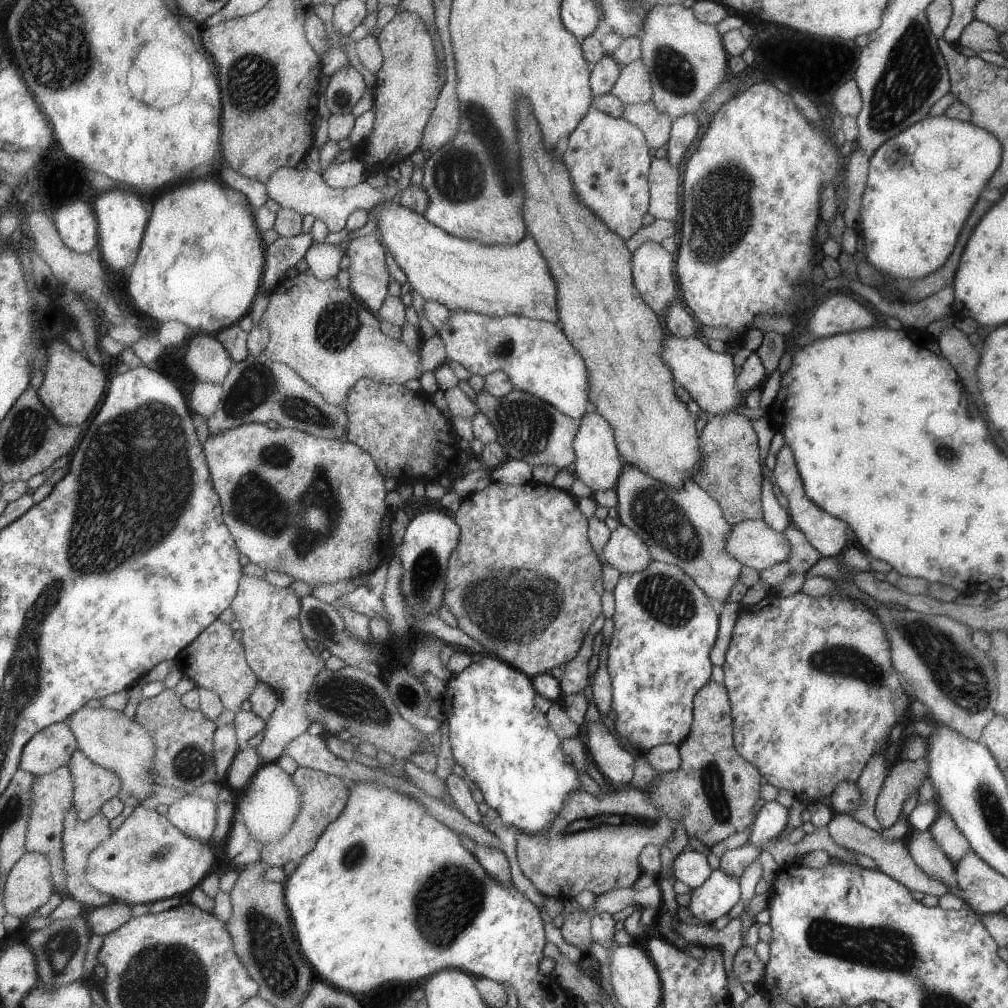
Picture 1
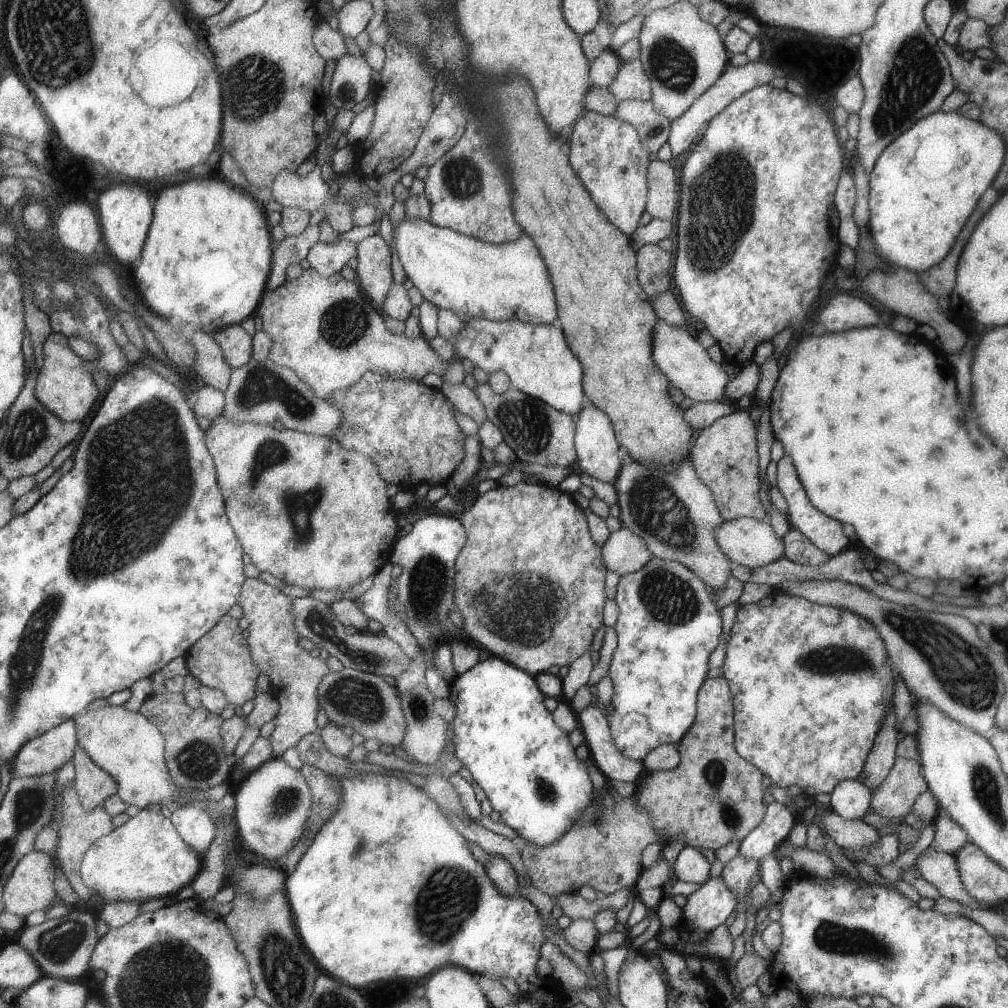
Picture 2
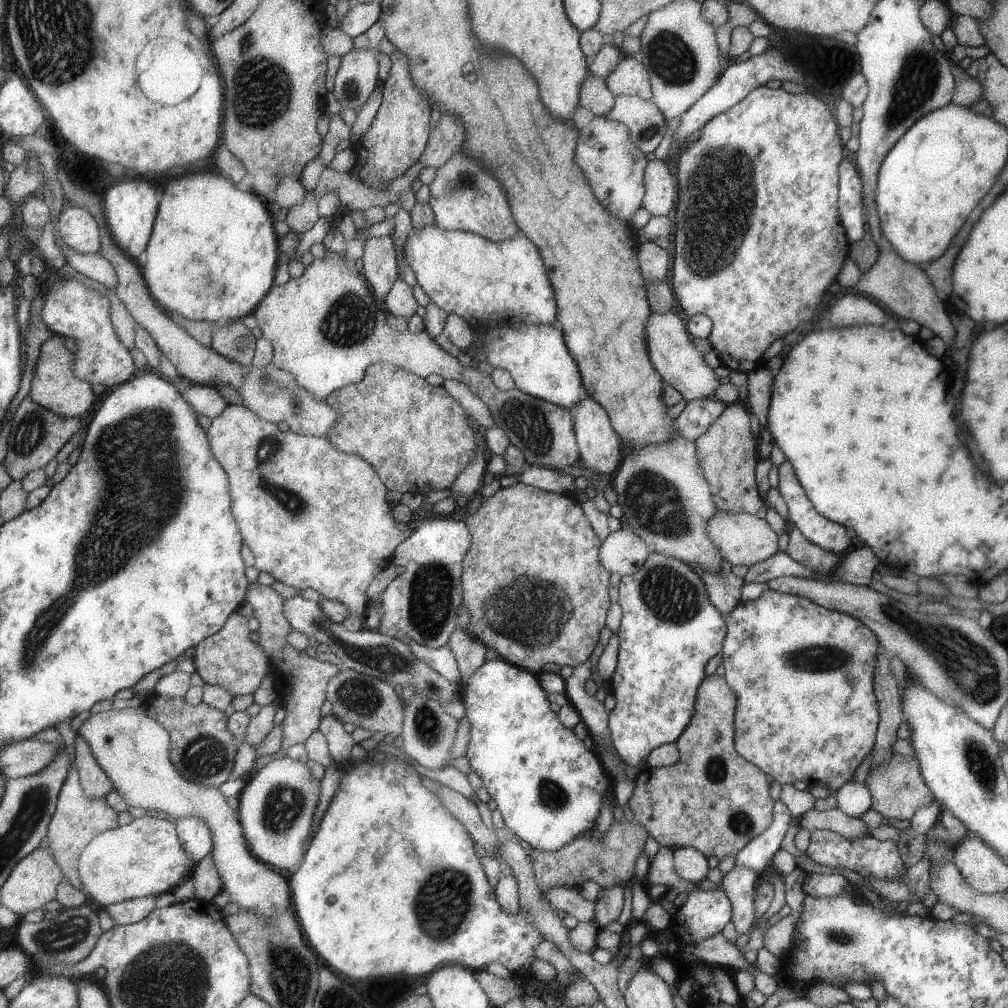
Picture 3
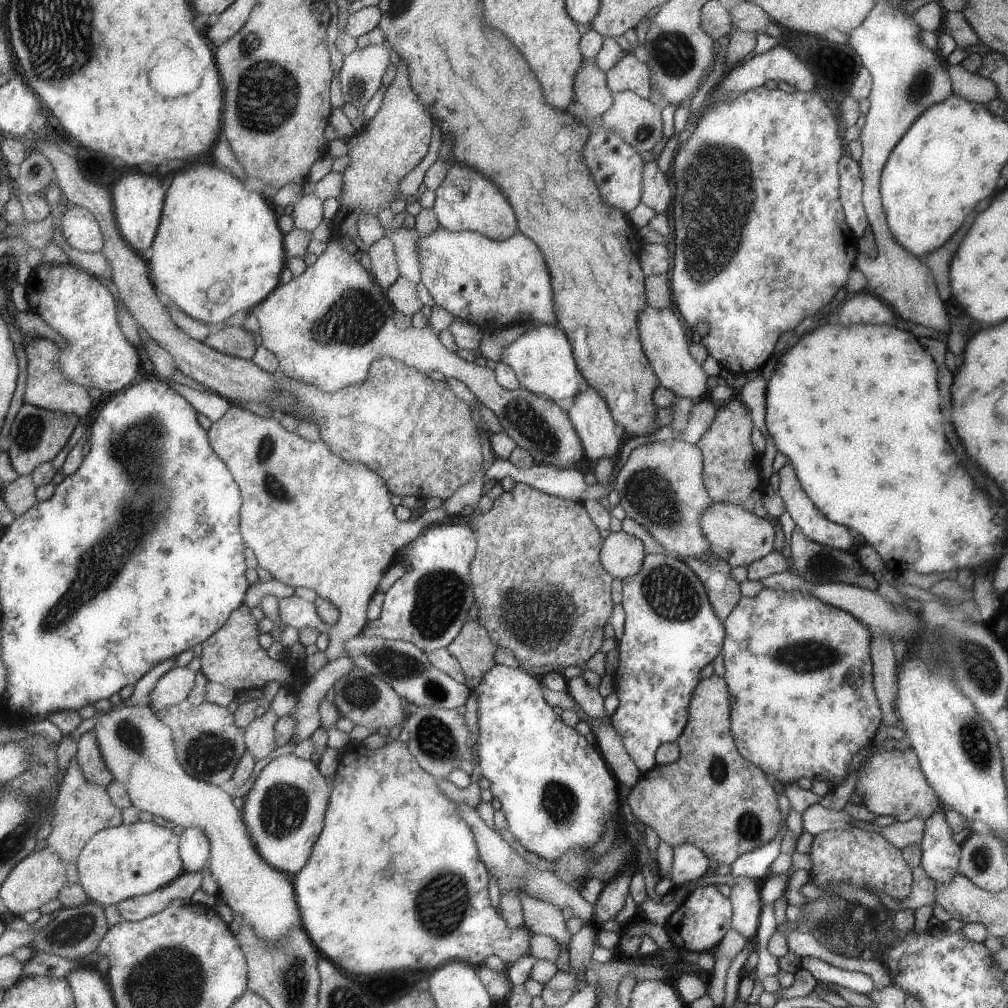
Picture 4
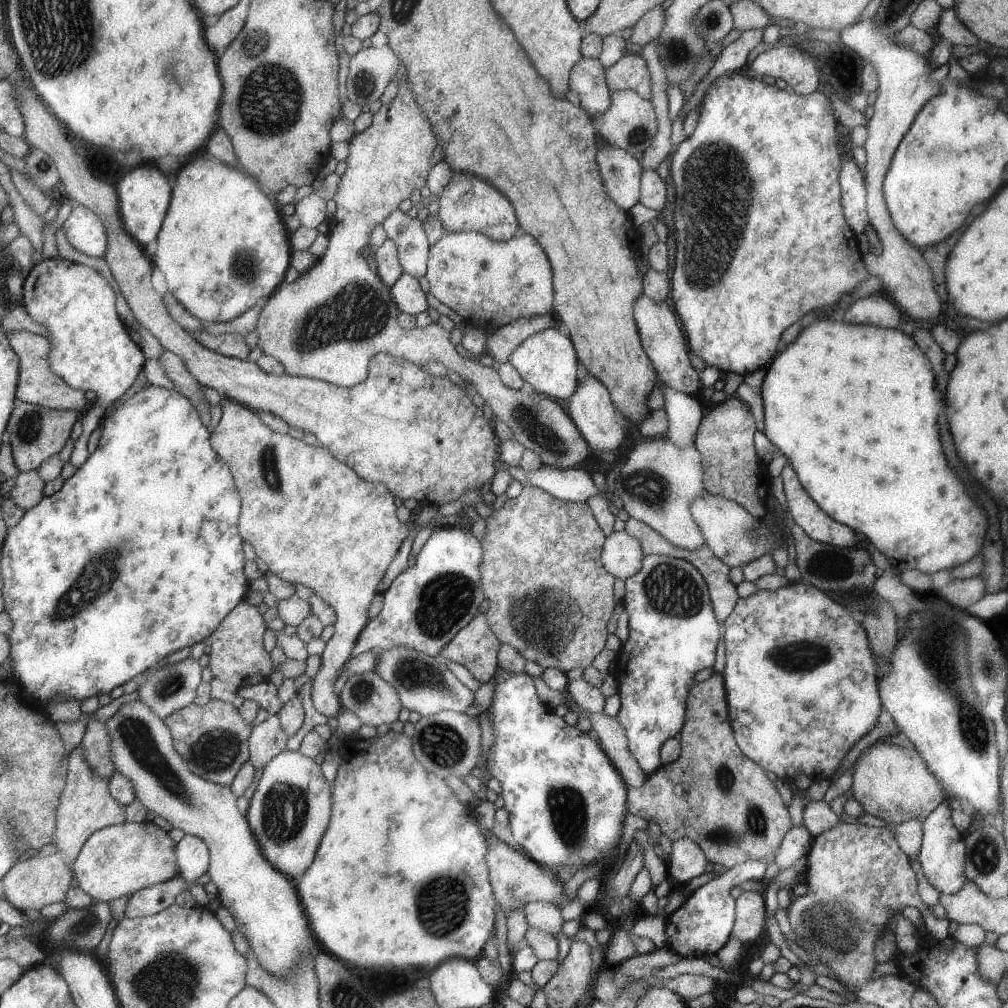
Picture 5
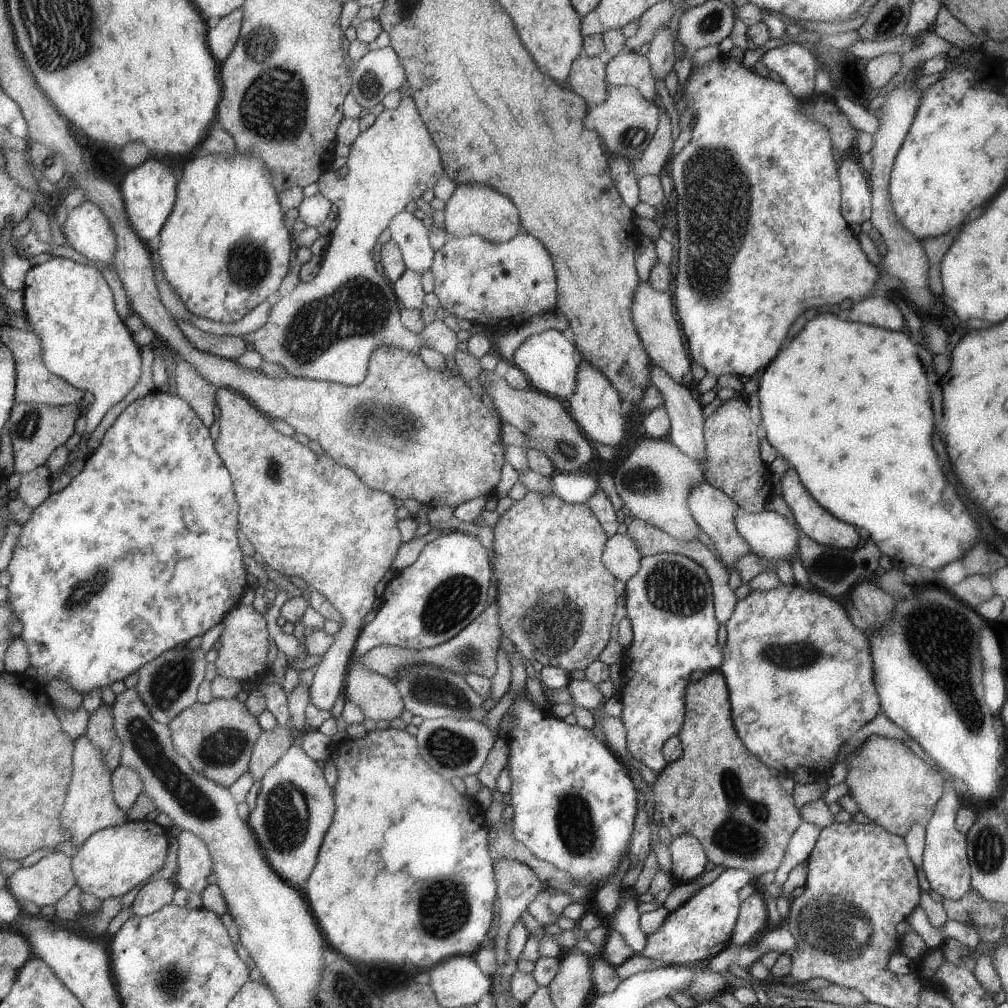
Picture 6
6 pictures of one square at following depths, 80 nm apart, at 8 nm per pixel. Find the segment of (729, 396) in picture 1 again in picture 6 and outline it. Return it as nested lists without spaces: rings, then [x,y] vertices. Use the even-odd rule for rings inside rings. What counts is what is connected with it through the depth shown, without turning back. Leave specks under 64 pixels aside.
[[[639,281],[631,303],[632,320],[637,329],[643,348],[662,371],[665,371],[677,384],[689,385],[692,379],[691,362],[683,344],[683,334],[677,326],[677,318],[673,312],[671,296],[665,291],[656,291],[647,281]]]

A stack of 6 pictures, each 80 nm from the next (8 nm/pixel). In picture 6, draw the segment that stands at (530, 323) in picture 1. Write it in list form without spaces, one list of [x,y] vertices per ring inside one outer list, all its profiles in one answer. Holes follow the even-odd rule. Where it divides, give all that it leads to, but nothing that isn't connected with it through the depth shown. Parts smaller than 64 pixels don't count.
[[[553,325],[547,330],[528,338],[514,354],[513,364],[522,368],[529,377],[532,388],[538,389],[549,396],[556,396],[560,399],[567,398],[573,391],[574,382],[577,378],[577,362],[573,360],[575,348],[573,344],[561,334]]]

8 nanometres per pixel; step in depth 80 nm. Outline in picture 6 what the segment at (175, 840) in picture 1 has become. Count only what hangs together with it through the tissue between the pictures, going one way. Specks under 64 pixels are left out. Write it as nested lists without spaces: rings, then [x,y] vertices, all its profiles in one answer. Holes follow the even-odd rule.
[[[128,820],[125,824],[104,828],[88,838],[74,856],[73,868],[78,885],[85,893],[102,901],[121,897],[137,884],[151,878],[167,862],[167,828],[154,821]]]

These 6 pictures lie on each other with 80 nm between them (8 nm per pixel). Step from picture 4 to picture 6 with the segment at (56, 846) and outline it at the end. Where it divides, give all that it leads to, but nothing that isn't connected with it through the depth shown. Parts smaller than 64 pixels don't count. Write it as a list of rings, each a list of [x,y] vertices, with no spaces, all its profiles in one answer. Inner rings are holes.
[[[86,734],[81,735],[74,748],[74,776],[70,792],[62,810],[62,823],[72,832],[71,841],[83,846],[96,832],[107,827],[125,824],[129,819],[126,812],[117,804],[113,786],[114,771],[106,763],[103,749]]]

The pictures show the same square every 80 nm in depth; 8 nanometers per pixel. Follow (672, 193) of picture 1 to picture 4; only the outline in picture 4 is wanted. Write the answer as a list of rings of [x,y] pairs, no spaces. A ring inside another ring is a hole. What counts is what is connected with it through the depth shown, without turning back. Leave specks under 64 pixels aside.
[[[655,160],[646,162],[646,166],[643,167],[642,183],[643,192],[640,202],[656,213],[663,213],[671,200],[671,190],[665,173],[661,172]]]

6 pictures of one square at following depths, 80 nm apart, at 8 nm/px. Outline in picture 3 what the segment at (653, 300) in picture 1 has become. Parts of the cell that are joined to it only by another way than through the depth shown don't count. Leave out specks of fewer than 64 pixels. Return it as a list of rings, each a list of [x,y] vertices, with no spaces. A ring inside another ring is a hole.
[[[645,241],[640,244],[639,268],[645,278],[645,284],[665,281],[667,270],[669,270],[669,254],[652,241]]]

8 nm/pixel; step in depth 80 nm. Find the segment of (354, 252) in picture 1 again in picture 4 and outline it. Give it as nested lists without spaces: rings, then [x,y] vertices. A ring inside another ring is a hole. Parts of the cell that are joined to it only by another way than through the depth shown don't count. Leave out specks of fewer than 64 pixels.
[[[383,237],[373,244],[368,252],[374,279],[387,292],[399,280],[399,262],[392,238]]]

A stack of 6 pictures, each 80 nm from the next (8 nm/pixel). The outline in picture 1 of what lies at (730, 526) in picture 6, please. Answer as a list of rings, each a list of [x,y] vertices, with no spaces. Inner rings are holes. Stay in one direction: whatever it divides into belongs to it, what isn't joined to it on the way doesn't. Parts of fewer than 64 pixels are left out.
[[[745,519],[730,527],[725,538],[725,550],[743,566],[756,571],[786,561],[790,544],[783,533],[773,531],[761,519]]]

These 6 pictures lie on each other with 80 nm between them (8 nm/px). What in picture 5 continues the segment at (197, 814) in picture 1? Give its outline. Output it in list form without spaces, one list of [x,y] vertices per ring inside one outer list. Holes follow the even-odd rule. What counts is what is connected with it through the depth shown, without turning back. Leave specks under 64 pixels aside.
[[[186,833],[177,842],[175,852],[178,855],[179,874],[188,882],[188,890],[197,904],[214,908],[219,903],[218,899],[211,898],[206,885],[198,883],[200,877],[210,869],[212,856],[208,844],[199,836]]]

